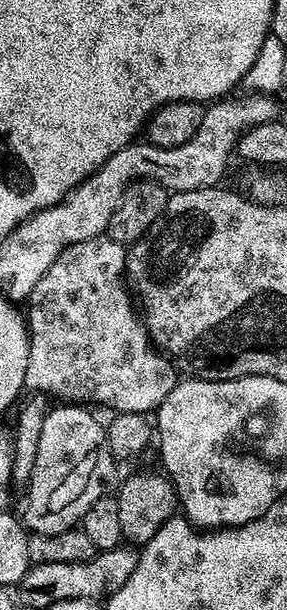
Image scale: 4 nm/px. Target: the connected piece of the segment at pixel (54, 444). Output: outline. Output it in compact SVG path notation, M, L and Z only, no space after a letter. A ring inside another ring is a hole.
M55 405L47 412L38 442L36 464L25 487L27 504L23 507L21 519L28 532L52 535L78 528L89 505L105 493L104 488L116 486L117 460L108 453L104 424L99 424L87 411L90 410L83 405ZM99 475L103 475L107 487L103 487Z

